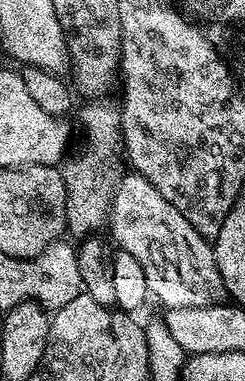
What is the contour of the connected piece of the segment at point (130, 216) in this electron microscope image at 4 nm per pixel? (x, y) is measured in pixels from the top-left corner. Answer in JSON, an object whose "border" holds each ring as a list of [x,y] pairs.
{"border":[[[124,174],[117,184],[111,201],[110,231],[112,237],[119,242],[118,250],[133,253],[133,257],[137,257],[141,269],[145,269],[148,292],[154,298],[156,295],[164,303],[164,308],[189,309],[224,302],[227,290],[217,269],[214,246],[201,233],[197,233],[197,229],[193,229],[193,225],[189,225],[189,221],[185,221],[185,217],[181,217],[181,213],[177,213],[177,209],[173,209],[173,205],[169,205],[169,201],[165,201],[165,197],[161,197],[161,193],[157,193],[157,189],[153,189],[153,185],[149,185],[143,175]]]}

